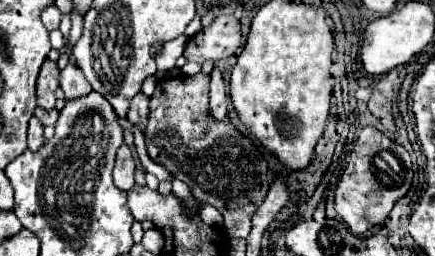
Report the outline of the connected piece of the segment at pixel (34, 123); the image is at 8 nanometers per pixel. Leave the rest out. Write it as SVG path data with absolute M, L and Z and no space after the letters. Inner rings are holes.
M33 117L29 121L29 149L31 151L39 151L43 147L43 141L45 141L45 137L43 137L43 125L41 125L39 119Z

